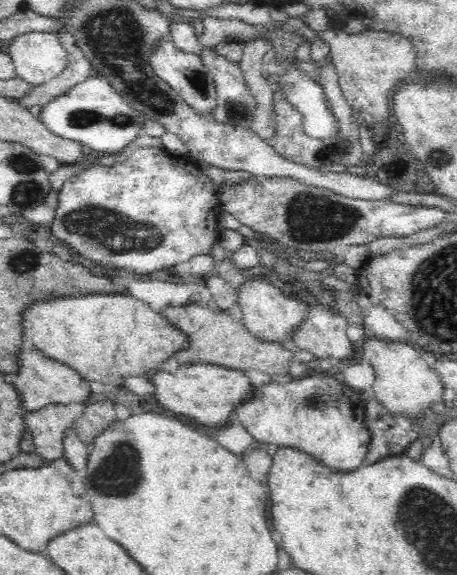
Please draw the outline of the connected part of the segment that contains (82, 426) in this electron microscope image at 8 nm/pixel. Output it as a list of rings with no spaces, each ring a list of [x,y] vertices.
[[[107,400],[85,404],[82,416],[75,420],[73,426],[83,442],[91,446],[97,435],[109,428],[109,424],[115,420],[113,406],[114,404]]]

